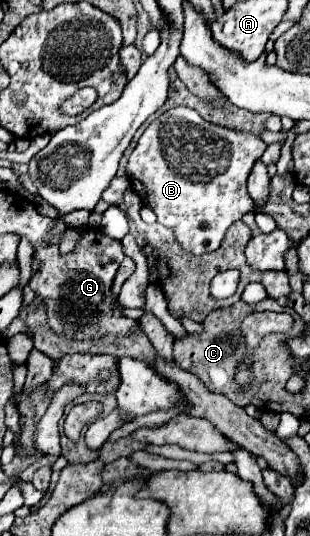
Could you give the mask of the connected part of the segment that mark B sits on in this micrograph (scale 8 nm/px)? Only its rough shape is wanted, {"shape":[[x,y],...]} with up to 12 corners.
{"shape":[[171,108],[127,174],[191,254],[253,212],[267,144]]}

